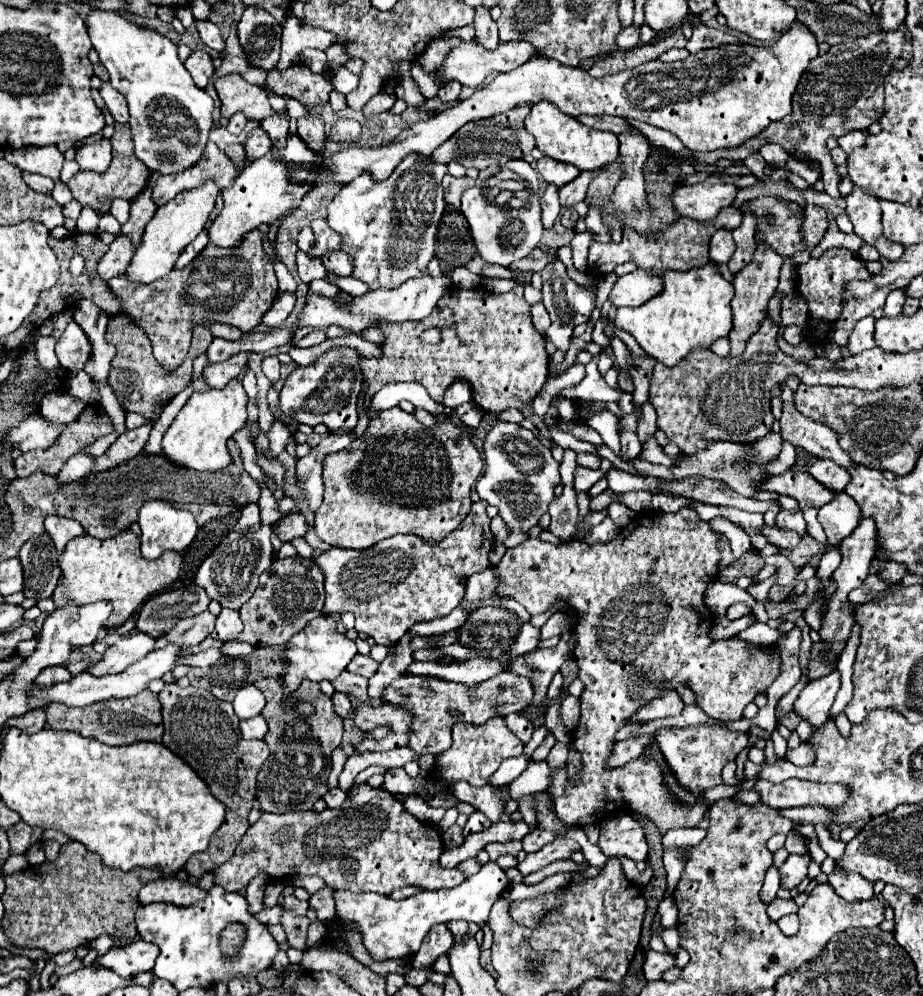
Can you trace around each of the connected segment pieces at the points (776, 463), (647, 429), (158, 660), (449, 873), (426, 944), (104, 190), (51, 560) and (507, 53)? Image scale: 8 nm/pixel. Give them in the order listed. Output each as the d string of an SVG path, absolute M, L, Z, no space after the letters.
M782 440L780 456L778 456L778 458L774 458L774 460L770 460L770 462L766 464L766 468L764 468L764 470L766 470L768 474L786 472L786 470L790 470L790 468L792 468L794 458L796 458L796 448L794 448L788 440Z
M644 404L644 406L642 406L642 416L640 416L640 420L638 420L638 430L636 430L636 434L638 434L640 442L644 444L654 432L656 432L656 412L654 412L652 404Z
M162 648L162 650L156 650L156 652L146 654L142 660L130 664L130 666L128 666L124 672L120 672L120 674L98 676L98 678L96 678L96 676L80 674L80 676L72 678L70 682L54 684L54 686L44 688L44 690L38 690L38 688L30 686L30 696L34 696L36 700L40 700L40 702L44 702L44 704L62 702L62 704L70 704L70 706L88 706L88 704L94 704L94 702L110 700L110 698L126 698L126 696L134 696L134 694L146 690L148 684L150 684L150 680L162 678L166 672L172 672L176 660L180 660L180 658L182 658L180 648Z
M358 784L358 786L354 786L354 788L348 792L346 802L344 802L340 808L336 808L336 810L328 810L328 808L326 808L324 812L308 810L308 812L288 812L288 814L266 814L266 812L262 812L260 818L258 818L258 822L252 824L252 826L248 828L248 832L242 836L242 840L240 840L240 844L238 844L238 852L234 852L232 860L228 860L226 864L214 868L212 874L214 874L214 884L222 886L226 892L240 892L240 890L244 890L244 888L248 886L248 882L250 882L252 878L256 878L256 876L258 876L260 872L264 872L264 870L266 870L266 874L268 874L274 882L278 882L278 880L282 880L282 878L290 878L290 876L294 876L294 874L308 874L308 876L318 874L328 886L332 886L332 888L336 888L336 890L342 888L342 890L352 890L352 892L390 894L390 892L394 892L394 890L398 890L398 888L402 888L402 886L420 886L420 888L424 888L424 890L454 888L454 886L462 884L462 882L466 880L466 876L464 876L460 870L444 870L444 868L438 864L438 858L440 858L440 854L442 854L442 848L444 848L442 838L436 834L436 828L434 828L432 824L426 824L426 822L416 820L406 808L402 808L402 804L400 804L392 794L388 794L388 792L380 790L380 788L370 788L368 784Z
M436 924L428 936L422 942L420 952L414 956L414 962L410 962L412 968L430 968L438 956L446 954L450 950L450 946L454 944L454 936L450 934L450 930L446 928L446 924Z
M114 124L114 134L112 134L112 164L106 172L86 172L80 170L70 182L68 188L74 196L76 202L82 206L90 206L98 216L104 216L110 212L110 204L114 198L124 198L124 200L134 200L148 184L150 170L134 156L134 144L132 144L132 134L128 124Z
M48 534L30 538L18 554L18 560L22 564L24 572L24 596L34 598L34 600L44 600L50 598L58 578L60 578L60 568L56 560L56 548L50 540Z
M474 40L460 42L460 46L450 52L450 56L446 58L444 66L438 72L442 74L442 82L458 80L464 86L478 86L490 74L510 72L510 70L522 66L526 60L530 60L534 56L534 52L536 52L536 48L526 42L506 42L506 44L500 44L498 50L494 50L494 52L486 52L486 48L478 48L478 44L474 44Z

